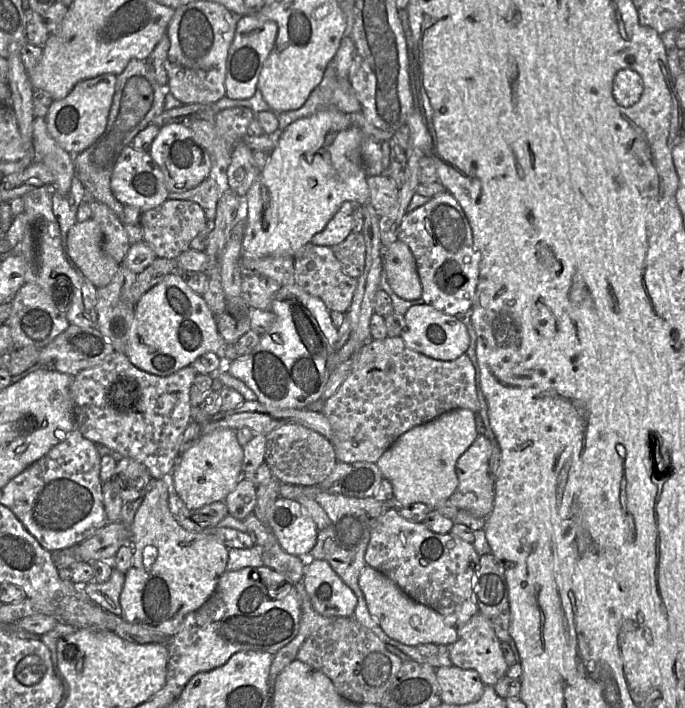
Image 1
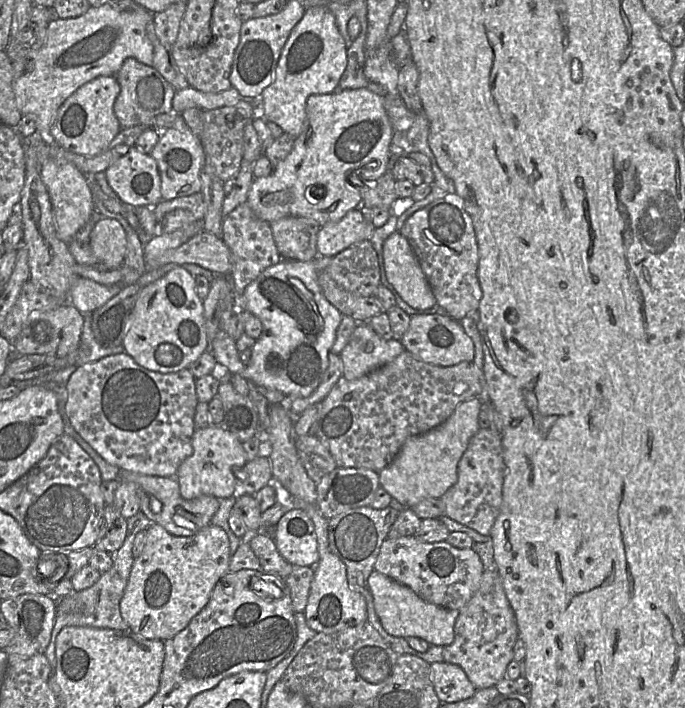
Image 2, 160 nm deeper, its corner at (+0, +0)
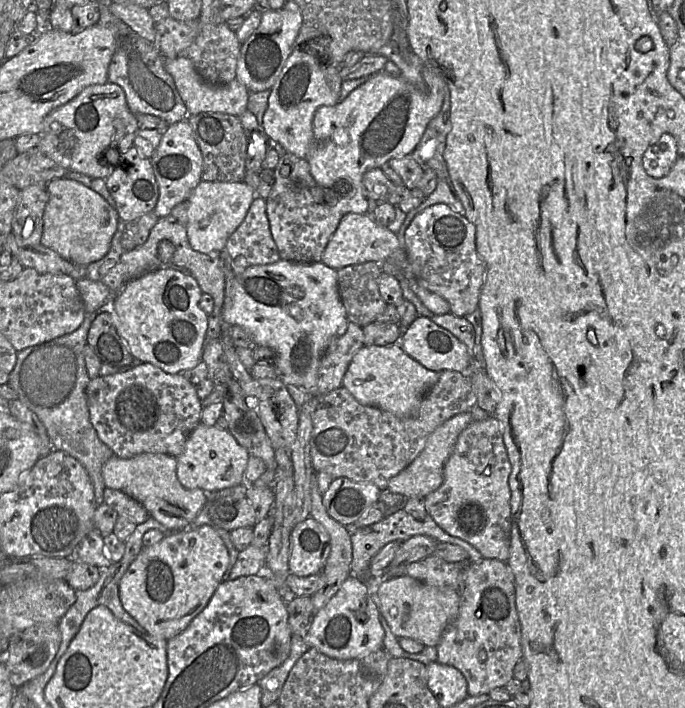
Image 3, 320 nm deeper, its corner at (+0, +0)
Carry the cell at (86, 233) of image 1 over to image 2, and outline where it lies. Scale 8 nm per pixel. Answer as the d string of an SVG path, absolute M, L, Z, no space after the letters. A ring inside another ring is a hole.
M99 219L91 231L89 243L98 260L97 267L110 270L122 266L127 252L127 234L116 219Z

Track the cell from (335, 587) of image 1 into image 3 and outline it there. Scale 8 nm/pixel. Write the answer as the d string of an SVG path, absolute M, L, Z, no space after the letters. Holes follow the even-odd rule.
M350 574L342 583L338 592L321 609L315 612L310 628L304 637L309 648L315 648L320 653L334 659L361 659L383 648L384 630L379 619L379 611L368 593L366 585Z

